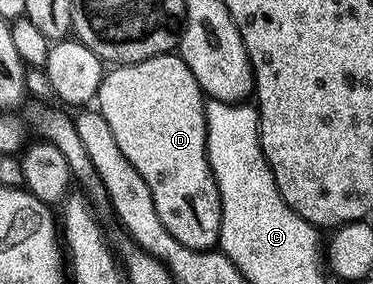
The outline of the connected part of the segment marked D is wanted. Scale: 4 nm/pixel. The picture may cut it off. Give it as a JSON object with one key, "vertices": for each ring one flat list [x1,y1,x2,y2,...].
{"vertices":[[178,54,149,57,140,63,115,65,104,74,103,84,99,86,97,109,109,121,113,138,129,157,137,173,145,177,149,193,153,193,153,203,157,205,157,215,161,223,177,241,194,251,212,250,219,242,221,229,221,197,219,183,213,177,207,160,207,113,205,96,197,85,197,77,185,65]]}

